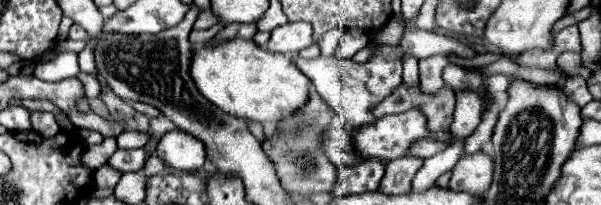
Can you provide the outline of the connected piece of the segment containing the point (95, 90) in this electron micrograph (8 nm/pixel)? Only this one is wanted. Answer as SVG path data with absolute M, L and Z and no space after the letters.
M79 72L77 77L83 82L85 94L89 99L97 98L99 96L101 87L97 77L84 72Z

